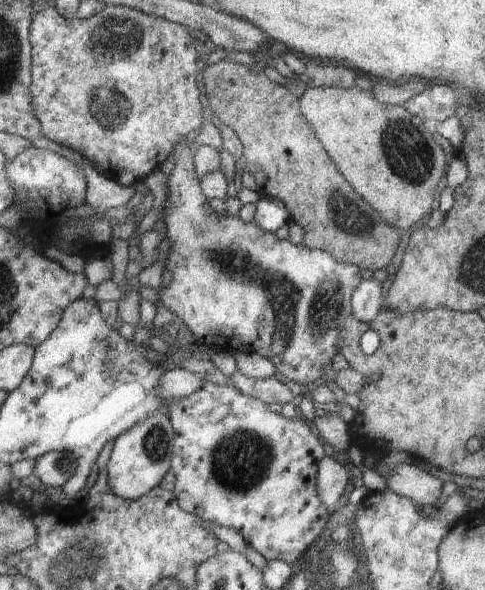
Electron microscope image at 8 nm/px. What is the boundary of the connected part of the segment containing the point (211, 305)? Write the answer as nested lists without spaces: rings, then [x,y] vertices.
[[[186,137],[174,146],[171,158],[174,159],[174,169],[169,176],[168,188],[166,194],[168,199],[165,201],[167,210],[166,218],[163,221],[162,227],[165,230],[165,236],[171,242],[171,249],[168,252],[165,260],[165,267],[172,274],[172,279],[168,285],[159,292],[162,304],[171,312],[175,313],[181,318],[184,324],[189,328],[191,336],[199,343],[203,338],[209,338],[211,342],[217,344],[217,348],[224,352],[243,352],[248,350],[252,353],[257,353],[263,358],[269,359],[275,370],[277,376],[284,380],[293,380],[297,384],[310,387],[314,384],[320,383],[321,376],[323,376],[323,369],[331,368],[331,357],[338,352],[336,347],[336,340],[338,339],[338,332],[343,324],[343,321],[352,314],[350,307],[350,298],[359,284],[361,278],[359,277],[359,269],[355,265],[347,262],[343,263],[336,261],[330,254],[319,249],[309,250],[307,247],[301,245],[294,245],[287,239],[278,239],[273,233],[260,229],[253,221],[244,223],[238,217],[231,215],[218,215],[214,213],[207,205],[207,198],[203,196],[199,186],[199,178],[195,176],[193,164],[193,149],[190,147],[191,143],[187,142]]]

